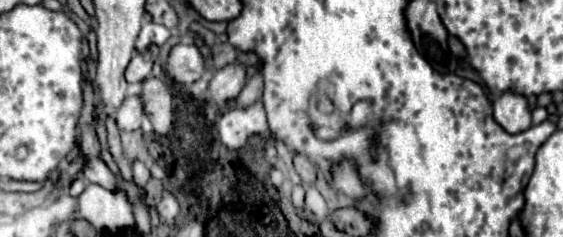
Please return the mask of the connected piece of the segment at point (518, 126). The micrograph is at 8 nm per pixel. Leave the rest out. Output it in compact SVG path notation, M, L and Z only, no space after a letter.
M504 91L494 99L494 119L508 133L520 133L532 125L532 115L524 95L514 91Z

